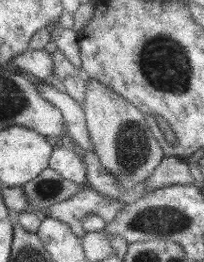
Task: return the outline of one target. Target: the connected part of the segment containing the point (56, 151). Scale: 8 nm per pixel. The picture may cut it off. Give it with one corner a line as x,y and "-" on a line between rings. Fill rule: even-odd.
55,145
49,159
49,167
55,169
68,181
86,184
87,169
78,150
70,150
62,145

